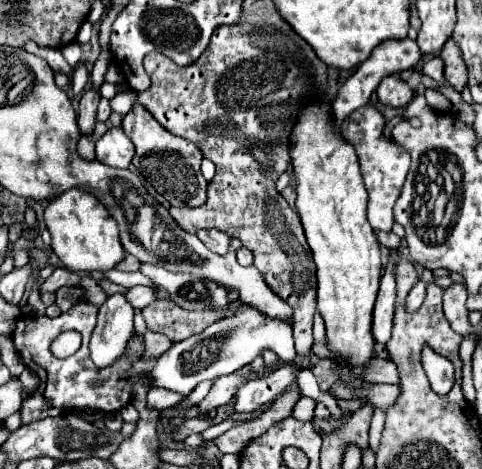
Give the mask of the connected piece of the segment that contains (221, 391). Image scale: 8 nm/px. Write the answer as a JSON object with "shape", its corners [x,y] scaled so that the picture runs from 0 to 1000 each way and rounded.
{"shape":[[[510,778],[510,783],[502,783],[498,791],[490,791],[490,795],[481,795],[481,800],[461,800],[456,808],[448,808],[444,821],[440,821],[440,829],[436,829],[436,838],[432,838],[427,851],[415,859],[415,872],[419,872],[423,881],[432,881],[432,876],[444,872],[444,868],[469,864],[469,859],[485,846],[485,838],[494,834],[494,825],[498,825],[502,817],[510,817],[510,804],[515,804],[515,800],[519,800],[519,783]]]}

